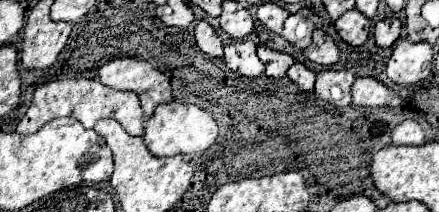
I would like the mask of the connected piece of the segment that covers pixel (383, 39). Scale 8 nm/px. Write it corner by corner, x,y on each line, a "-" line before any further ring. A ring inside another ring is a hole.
386,17
380,19
374,27
374,37
376,37
376,45
378,47
390,47
398,37
400,37
400,19
394,17

